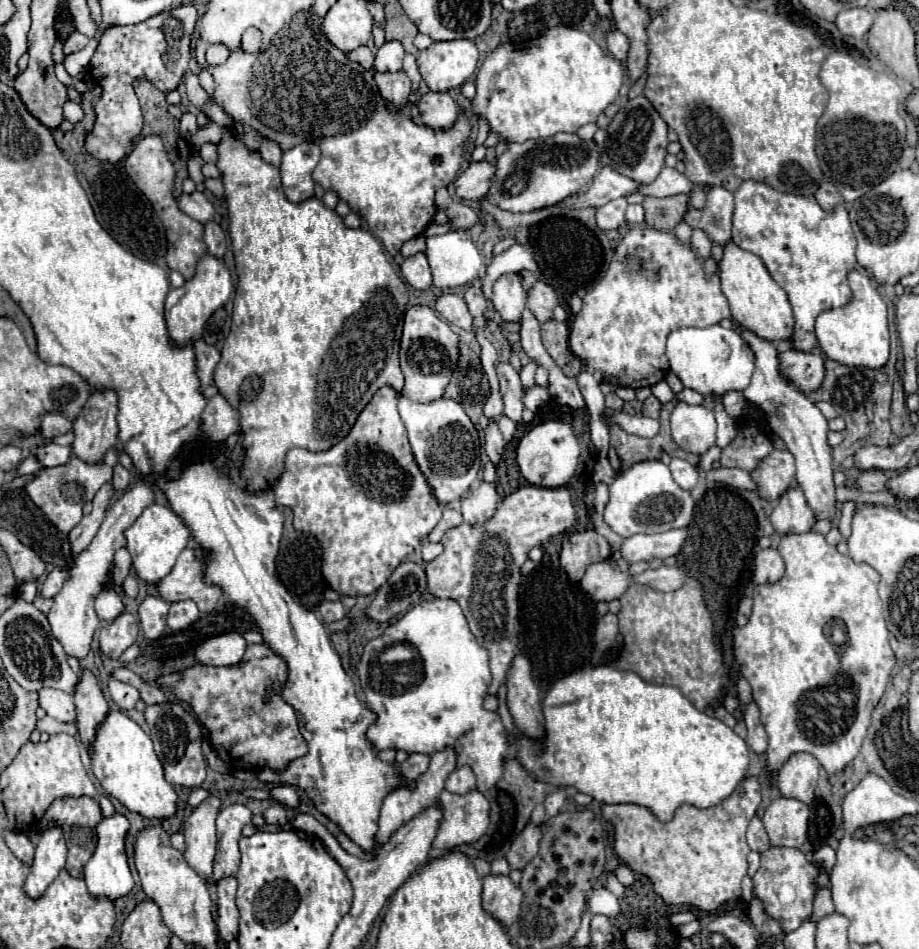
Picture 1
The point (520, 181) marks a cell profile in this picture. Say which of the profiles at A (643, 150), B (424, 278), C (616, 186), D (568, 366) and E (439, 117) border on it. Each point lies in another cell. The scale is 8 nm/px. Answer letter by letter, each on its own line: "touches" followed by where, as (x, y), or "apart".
A: touches (599, 156)
B: apart
C: touches (584, 189)
D: apart
E: apart

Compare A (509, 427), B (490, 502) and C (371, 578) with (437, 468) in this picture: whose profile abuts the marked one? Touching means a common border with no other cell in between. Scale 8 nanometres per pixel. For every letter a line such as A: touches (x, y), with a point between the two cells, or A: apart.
A: apart
B: touches (470, 489)
C: touches (414, 455)

